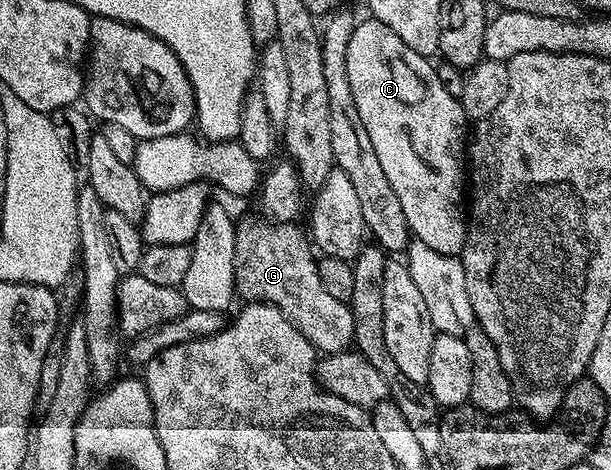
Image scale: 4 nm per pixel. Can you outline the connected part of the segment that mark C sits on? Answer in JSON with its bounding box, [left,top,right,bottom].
[345,16,467,255]

